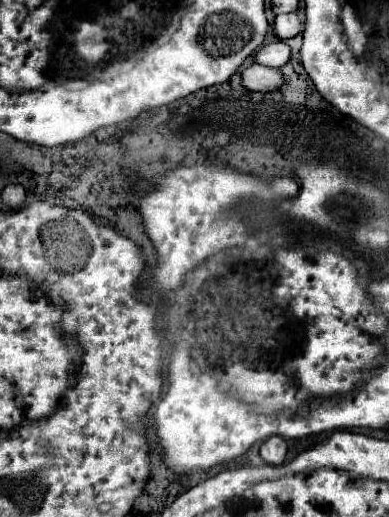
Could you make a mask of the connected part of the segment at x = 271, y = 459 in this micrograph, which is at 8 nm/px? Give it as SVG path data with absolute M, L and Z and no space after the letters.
M269 437L261 443L261 457L269 465L281 465L287 455L287 445L281 437Z

